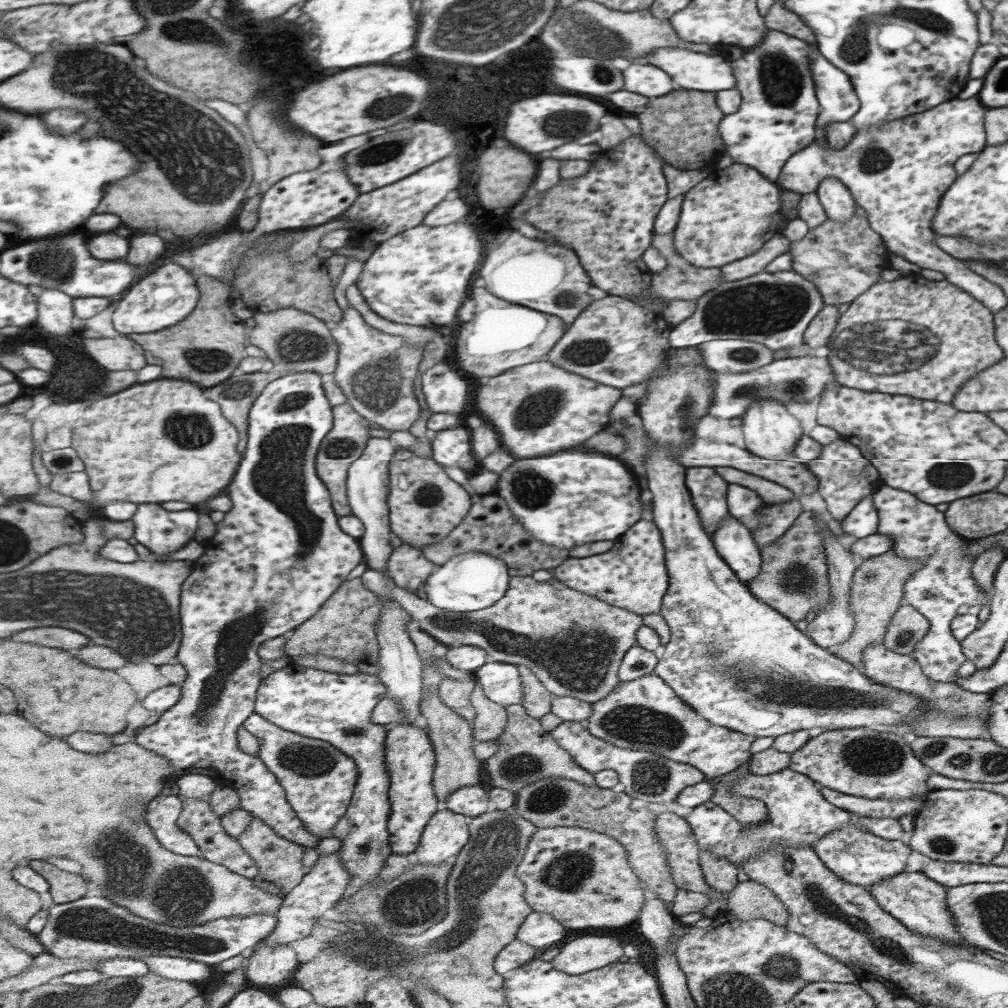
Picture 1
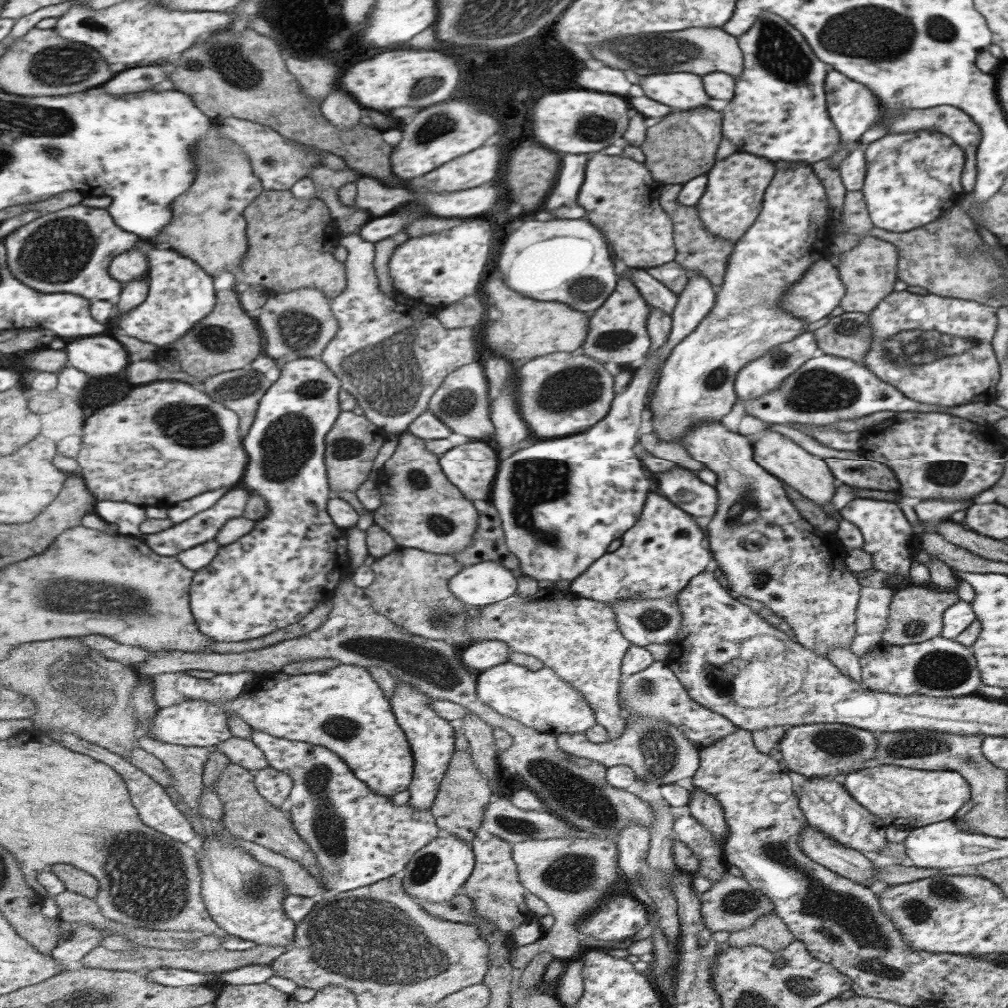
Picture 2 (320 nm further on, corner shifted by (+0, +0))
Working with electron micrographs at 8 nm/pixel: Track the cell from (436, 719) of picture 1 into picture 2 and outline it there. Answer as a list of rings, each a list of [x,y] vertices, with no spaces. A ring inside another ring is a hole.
[[[457,751],[450,764],[450,770],[446,772],[446,778],[435,799],[430,811],[434,813],[439,829],[442,833],[459,837],[470,842],[475,837],[475,830],[482,824],[482,814],[487,803],[491,801],[491,790],[487,786],[486,776],[475,772],[475,761],[469,753]]]

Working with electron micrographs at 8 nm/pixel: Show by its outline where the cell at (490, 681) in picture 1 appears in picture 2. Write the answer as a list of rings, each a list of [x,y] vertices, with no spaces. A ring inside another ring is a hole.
[[[505,663],[478,672],[476,696],[503,716],[517,720],[528,728],[552,735],[584,733],[587,740],[599,744],[607,740],[606,729],[595,720],[594,709],[575,688],[571,688],[562,677],[549,667],[539,670],[523,665]]]

